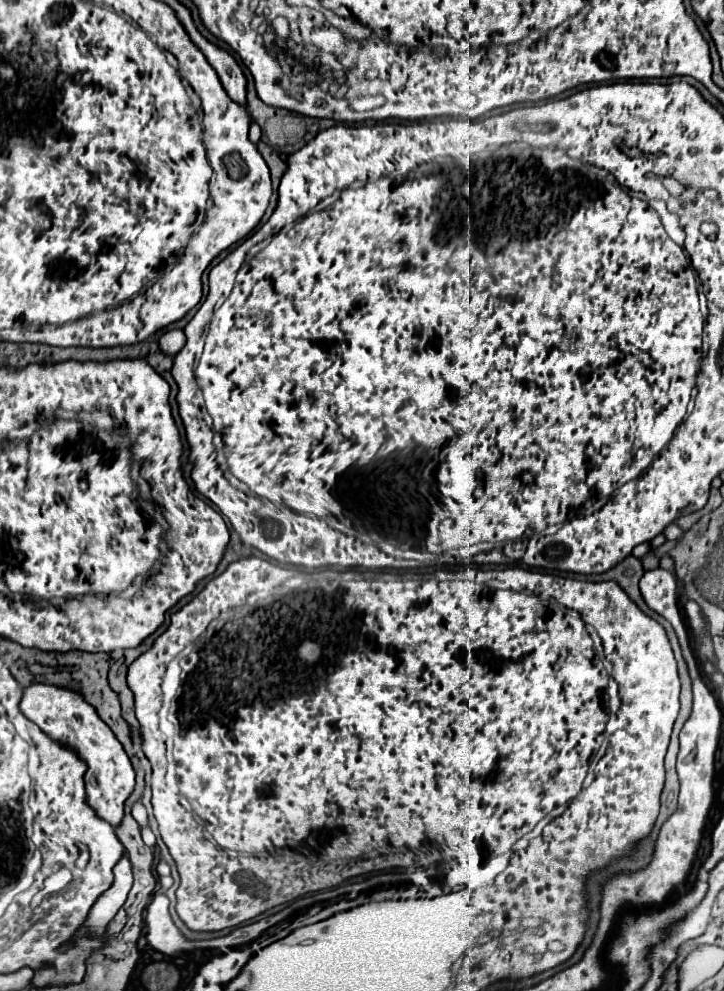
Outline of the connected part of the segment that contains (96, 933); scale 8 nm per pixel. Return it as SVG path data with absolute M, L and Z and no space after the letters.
M123 853L121 861L113 869L115 881L113 885L99 895L99 901L87 913L87 925L83 925L83 933L91 933L91 937L101 937L105 933L107 923L115 917L115 913L123 907L127 893L133 885L133 869L127 853Z

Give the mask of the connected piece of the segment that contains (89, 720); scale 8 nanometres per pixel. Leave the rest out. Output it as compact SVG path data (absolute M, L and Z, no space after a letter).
M35 683L23 687L21 711L27 719L37 723L53 741L73 749L87 763L85 773L87 803L95 809L95 813L103 821L117 829L125 815L125 801L129 799L135 787L135 771L121 741L115 739L115 733L95 713L95 707L83 701L81 693L75 693L69 687Z

